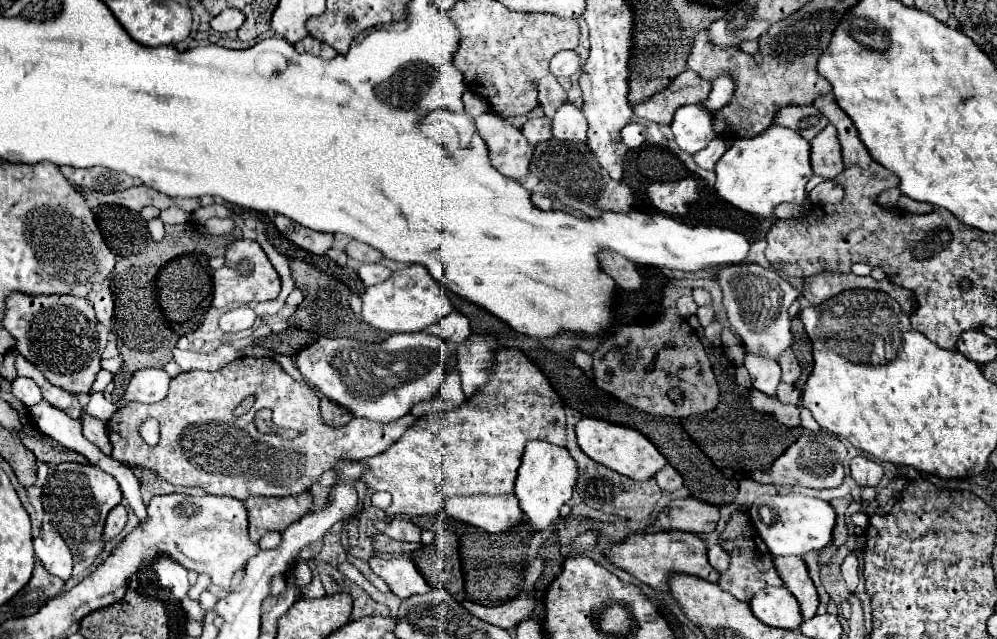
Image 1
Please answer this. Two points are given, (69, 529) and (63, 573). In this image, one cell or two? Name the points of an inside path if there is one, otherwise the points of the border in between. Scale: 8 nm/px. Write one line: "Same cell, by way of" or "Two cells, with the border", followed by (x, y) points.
Two cells, with the border (48, 521), (68, 544), (69, 550), (72, 552), (72, 576)

